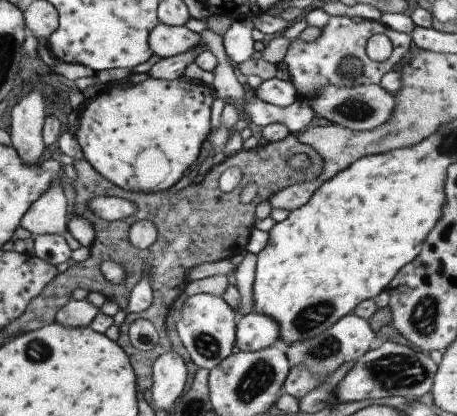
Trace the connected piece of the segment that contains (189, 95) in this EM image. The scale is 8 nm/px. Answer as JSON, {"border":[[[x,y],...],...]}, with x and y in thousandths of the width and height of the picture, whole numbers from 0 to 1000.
{"border":[[[400,180],[379,192],[348,192],[322,185],[309,200],[291,204],[258,204],[249,200],[239,204],[208,238],[199,238],[177,255],[171,291],[171,308],[160,329],[168,334],[171,349],[179,363],[182,382],[188,385],[228,430],[256,445],[263,454],[278,462],[337,464],[352,462],[381,445],[400,416],[418,404],[420,392],[438,368],[438,349],[453,334],[455,313],[460,308],[460,250],[468,238],[468,221],[462,207],[451,202],[433,204],[407,190]]]}

